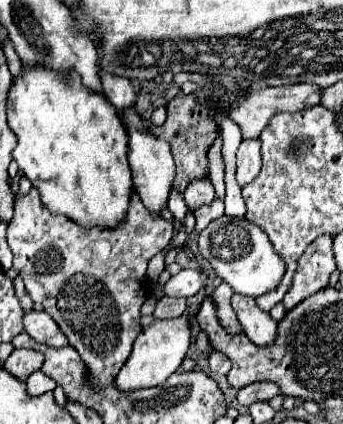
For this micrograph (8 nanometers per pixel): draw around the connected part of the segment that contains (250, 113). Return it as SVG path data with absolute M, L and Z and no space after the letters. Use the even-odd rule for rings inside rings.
M255 84L249 94L241 96L239 100L233 102L229 118L241 128L243 140L247 140L247 138L257 138L263 132L263 128L269 124L273 114L301 112L305 108L317 106L319 102L321 102L321 86L317 86L317 84L293 84L293 86L279 86L279 88Z

